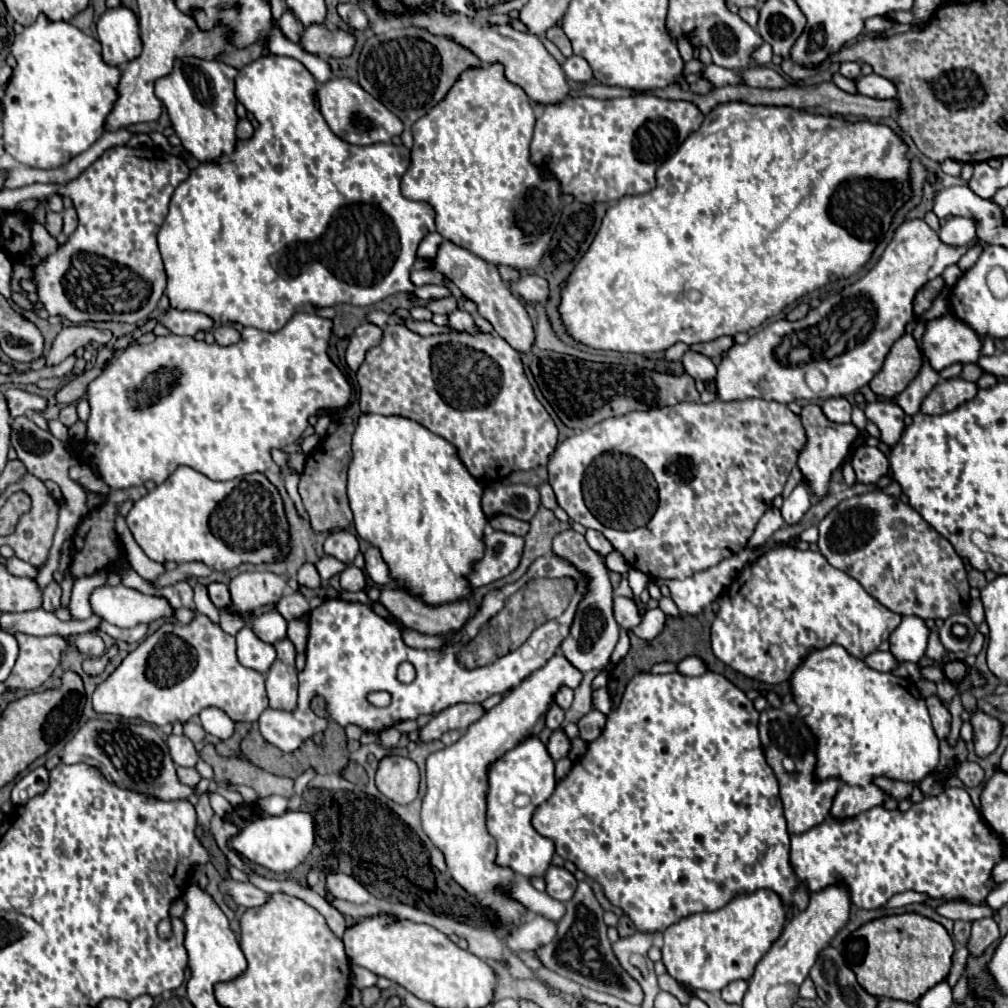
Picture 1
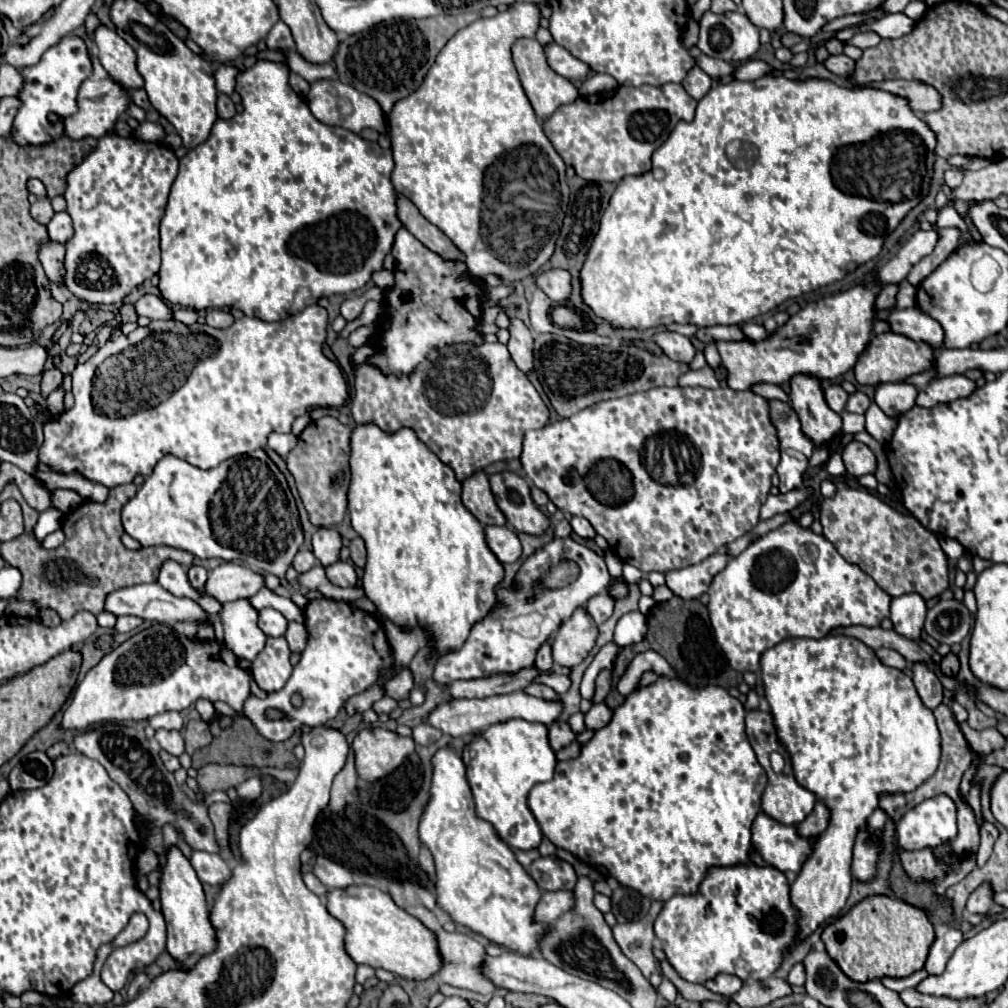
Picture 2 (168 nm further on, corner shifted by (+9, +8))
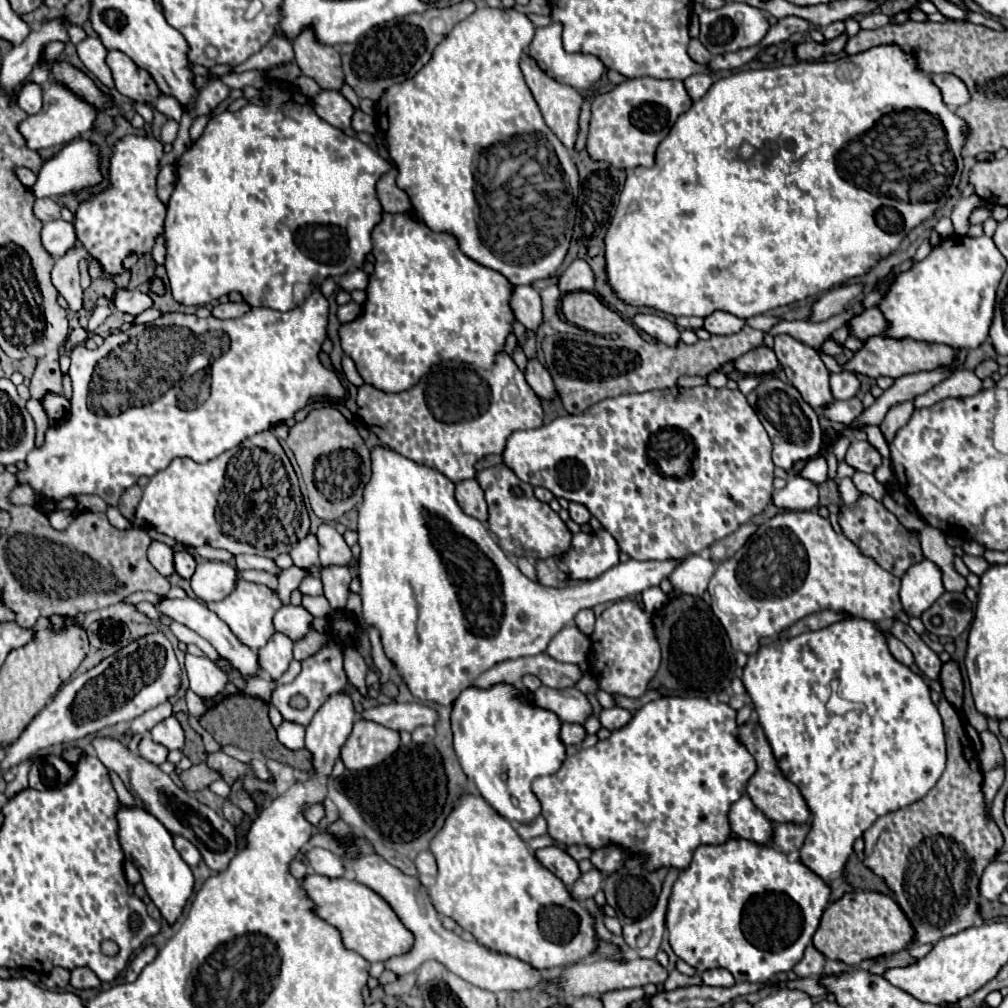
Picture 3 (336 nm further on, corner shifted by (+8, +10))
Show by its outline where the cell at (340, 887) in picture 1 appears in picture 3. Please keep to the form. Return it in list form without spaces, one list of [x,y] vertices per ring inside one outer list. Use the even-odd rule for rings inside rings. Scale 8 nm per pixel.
[[[314,847],[306,853],[306,859],[308,859],[308,865],[314,873],[318,875],[326,875],[326,877],[342,877],[344,875],[344,863],[340,857],[336,857],[332,851],[328,849],[320,849],[320,847]]]

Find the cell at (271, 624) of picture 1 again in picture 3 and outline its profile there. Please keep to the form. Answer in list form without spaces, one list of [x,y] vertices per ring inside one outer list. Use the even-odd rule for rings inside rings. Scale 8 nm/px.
[[[284,605],[276,611],[274,615],[274,629],[278,633],[288,635],[292,641],[302,639],[310,631],[310,621],[312,615],[304,607],[294,607],[294,605]]]

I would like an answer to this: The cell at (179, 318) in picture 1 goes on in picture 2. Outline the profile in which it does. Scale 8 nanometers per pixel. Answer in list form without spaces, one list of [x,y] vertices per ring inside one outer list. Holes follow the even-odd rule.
[[[143,295],[133,303],[137,315],[145,315],[149,319],[171,319],[171,309],[157,295]]]

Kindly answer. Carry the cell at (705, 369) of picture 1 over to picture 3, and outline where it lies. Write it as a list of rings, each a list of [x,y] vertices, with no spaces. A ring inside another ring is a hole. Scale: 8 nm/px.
[[[636,315],[632,319],[632,323],[642,329],[644,333],[652,335],[656,341],[660,343],[666,343],[670,347],[676,347],[680,343],[680,331],[674,323],[670,323],[668,319],[664,317],[658,317],[658,315]]]

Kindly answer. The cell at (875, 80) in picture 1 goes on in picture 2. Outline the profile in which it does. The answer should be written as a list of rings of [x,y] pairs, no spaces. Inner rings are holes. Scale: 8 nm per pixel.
[[[829,55],[829,59],[825,59],[825,63],[823,63],[823,65],[825,65],[831,73],[845,77],[845,75],[853,73],[855,61],[853,61],[853,59],[849,59],[847,55]]]

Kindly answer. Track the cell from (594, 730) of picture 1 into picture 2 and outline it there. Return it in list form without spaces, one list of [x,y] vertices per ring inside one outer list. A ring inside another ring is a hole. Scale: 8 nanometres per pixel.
[[[595,703],[585,715],[587,729],[601,729],[603,725],[607,725],[607,721],[611,721],[611,713],[613,711],[605,703]]]

